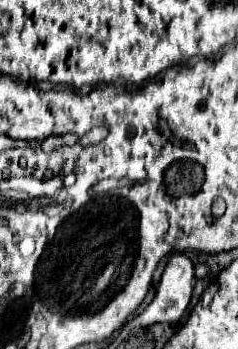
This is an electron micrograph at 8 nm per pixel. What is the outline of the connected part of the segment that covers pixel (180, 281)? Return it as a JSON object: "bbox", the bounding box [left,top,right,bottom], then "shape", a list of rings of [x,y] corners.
{"bbox":[138,253,194,326],"shape":[[[180,253],[172,255],[162,273],[152,303],[138,315],[141,317],[141,326],[178,323],[178,319],[184,315],[184,307],[188,307],[190,303],[192,279],[194,279],[192,261]]]}

